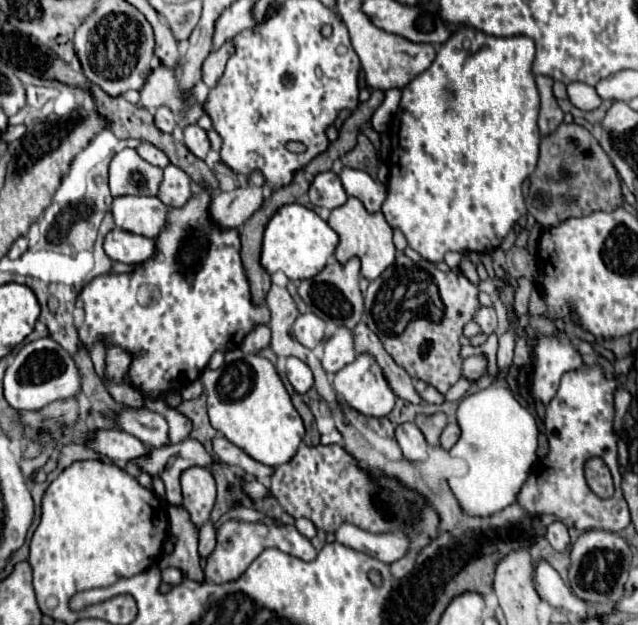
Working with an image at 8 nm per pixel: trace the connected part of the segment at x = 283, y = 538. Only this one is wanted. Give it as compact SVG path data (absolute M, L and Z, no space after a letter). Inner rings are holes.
M230 519L220 529L216 529L216 549L206 563L206 579L214 581L214 583L236 581L250 567L250 563L264 549L270 549L270 547L276 547L276 549L280 549L288 555L294 555L302 561L316 559L316 549L312 547L312 543L308 539L304 539L304 535L300 535L293 525L267 526L258 525L258 523L242 523L238 519Z

